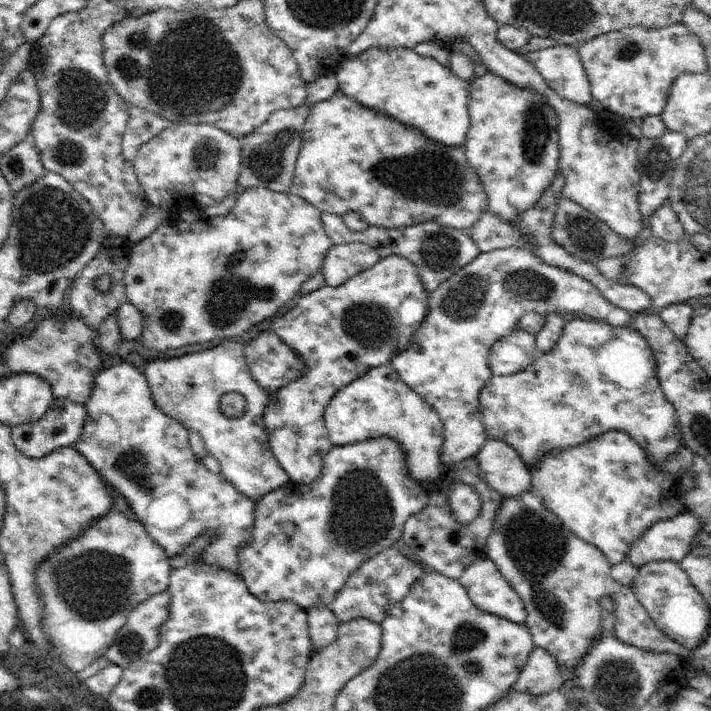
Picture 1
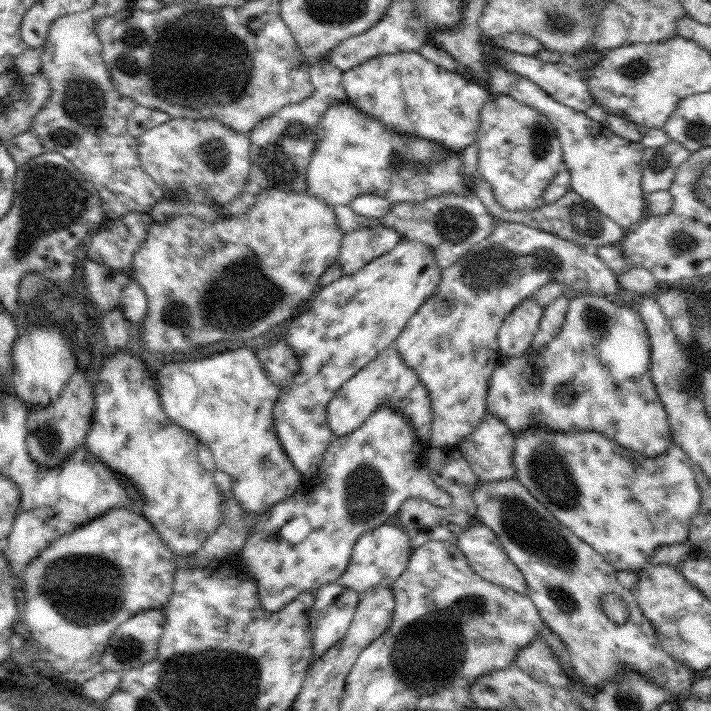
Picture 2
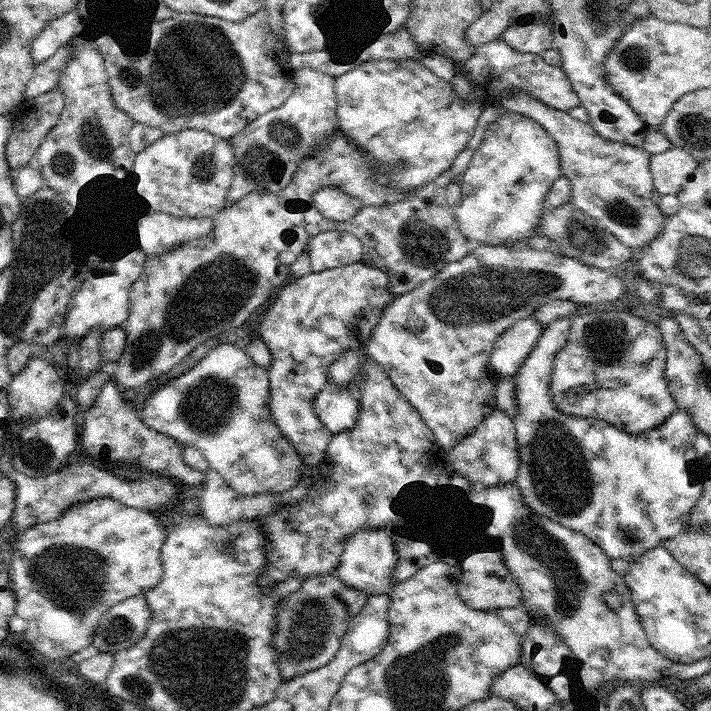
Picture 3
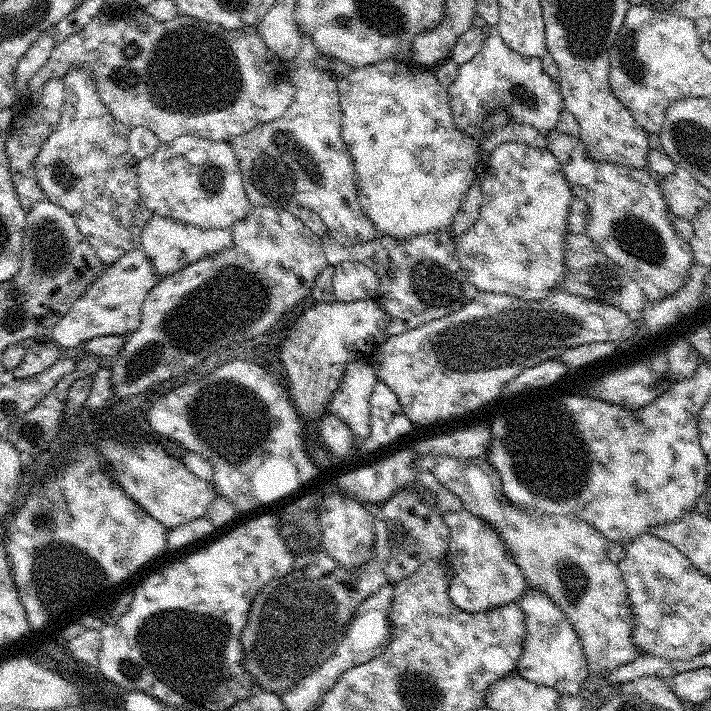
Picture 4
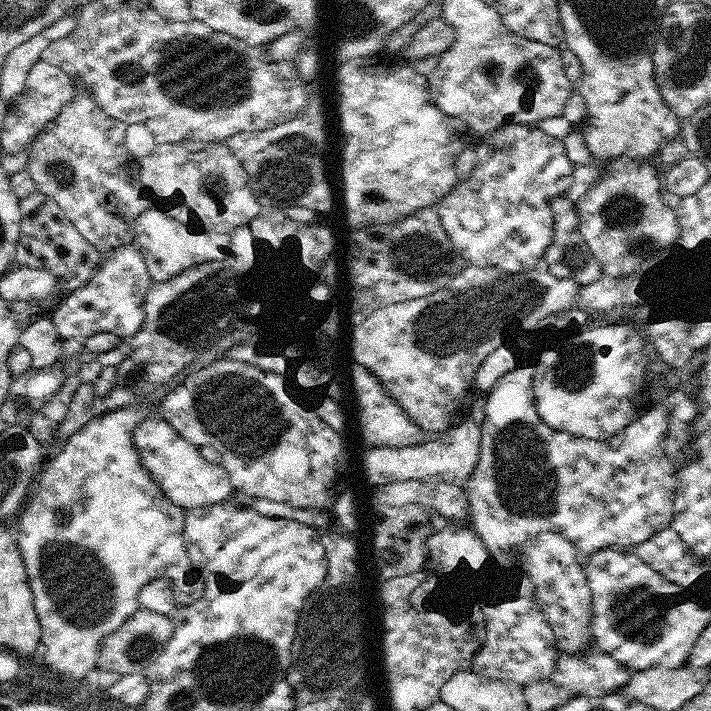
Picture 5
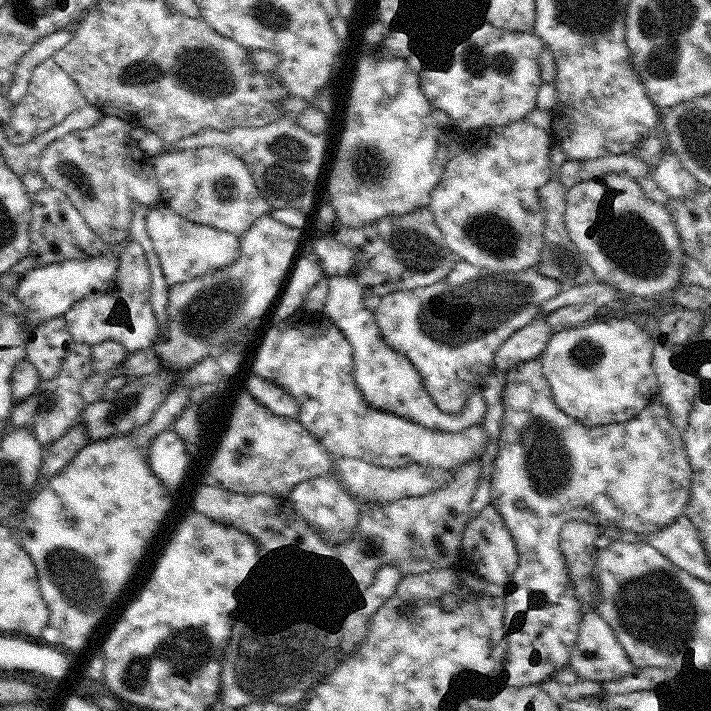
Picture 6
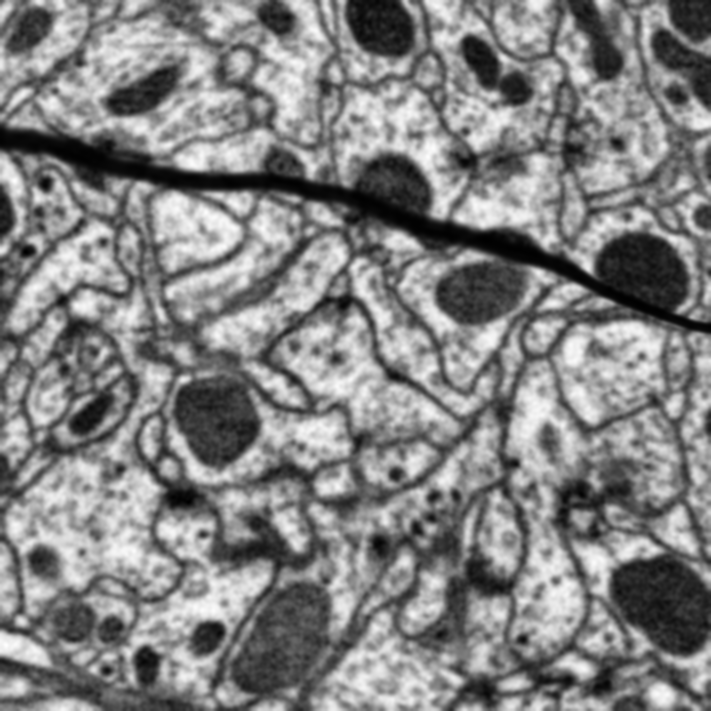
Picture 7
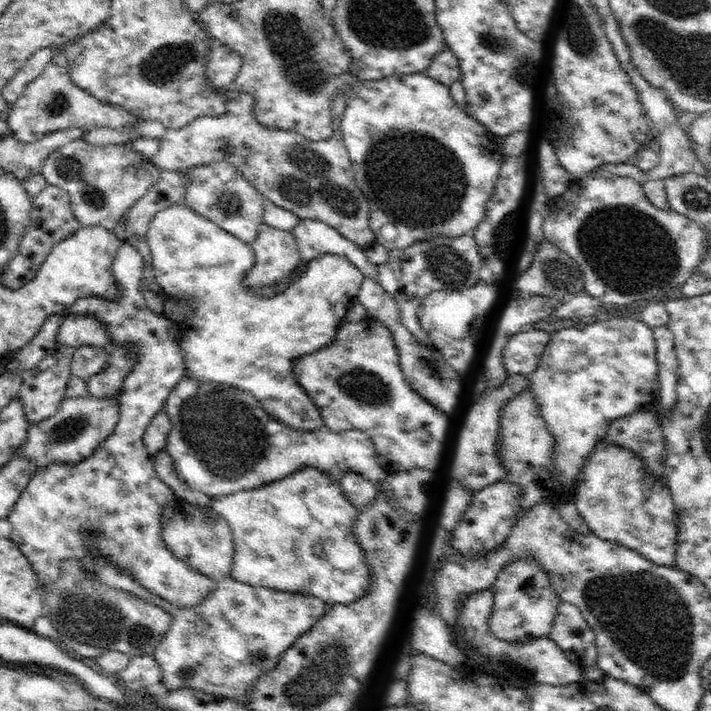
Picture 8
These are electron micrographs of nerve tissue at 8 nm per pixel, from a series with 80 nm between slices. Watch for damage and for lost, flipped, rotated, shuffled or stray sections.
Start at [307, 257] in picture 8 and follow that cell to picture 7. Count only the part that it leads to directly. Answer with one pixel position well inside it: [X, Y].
[319, 217]

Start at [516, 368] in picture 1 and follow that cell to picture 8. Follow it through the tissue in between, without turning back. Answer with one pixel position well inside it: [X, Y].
[523, 351]

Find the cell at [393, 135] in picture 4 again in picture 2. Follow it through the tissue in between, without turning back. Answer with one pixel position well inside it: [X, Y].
[439, 107]

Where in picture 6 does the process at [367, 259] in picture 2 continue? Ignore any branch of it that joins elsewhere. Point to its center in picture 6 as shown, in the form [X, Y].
[338, 260]

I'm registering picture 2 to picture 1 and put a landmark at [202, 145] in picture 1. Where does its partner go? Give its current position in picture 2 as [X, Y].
[211, 137]

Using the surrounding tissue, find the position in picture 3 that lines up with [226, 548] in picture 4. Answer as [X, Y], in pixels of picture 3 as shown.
[236, 564]

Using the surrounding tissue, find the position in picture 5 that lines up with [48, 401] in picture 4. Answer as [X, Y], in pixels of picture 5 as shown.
[62, 397]

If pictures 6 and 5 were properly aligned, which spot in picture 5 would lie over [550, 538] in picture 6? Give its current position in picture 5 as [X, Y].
[525, 544]

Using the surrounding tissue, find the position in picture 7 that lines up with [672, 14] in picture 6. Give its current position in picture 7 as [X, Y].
[685, 32]

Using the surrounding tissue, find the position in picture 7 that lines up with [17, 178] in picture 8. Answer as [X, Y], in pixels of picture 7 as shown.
[14, 158]

